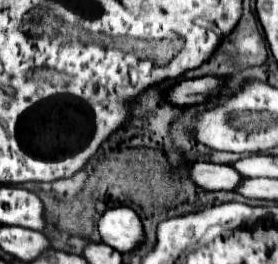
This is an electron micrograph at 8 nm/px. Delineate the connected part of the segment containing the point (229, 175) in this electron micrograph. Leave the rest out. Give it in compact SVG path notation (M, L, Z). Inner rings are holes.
M194 162L192 164L192 180L204 190L234 190L238 182L242 182L242 174L234 170L230 164L212 164L212 162Z

